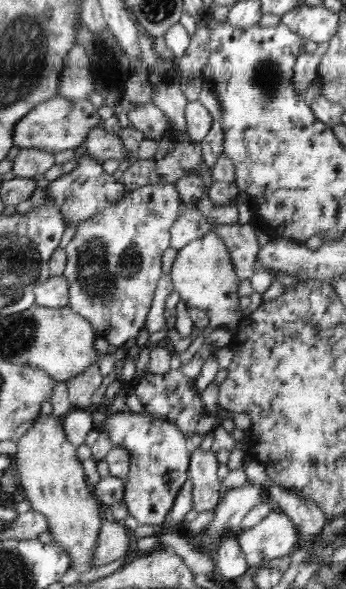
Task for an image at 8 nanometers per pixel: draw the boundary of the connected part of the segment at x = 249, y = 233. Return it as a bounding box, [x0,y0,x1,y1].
[212,224,260,281]

